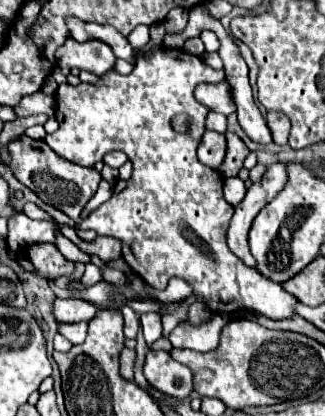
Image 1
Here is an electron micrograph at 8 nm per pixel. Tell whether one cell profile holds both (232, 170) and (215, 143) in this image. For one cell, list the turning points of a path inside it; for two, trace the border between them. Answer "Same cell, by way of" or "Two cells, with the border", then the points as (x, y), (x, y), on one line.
Two cells, with the border (218, 170), (218, 168), (223, 164), (223, 161), (225, 160), (227, 150), (227, 138), (225, 134)

